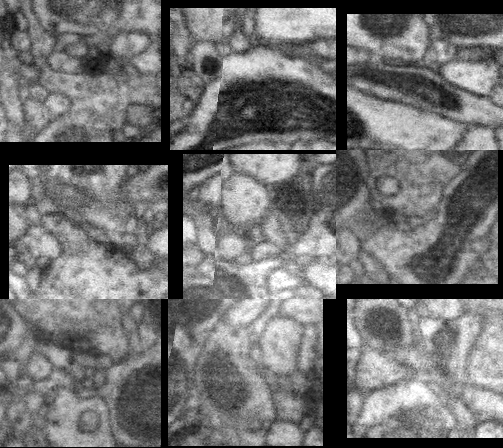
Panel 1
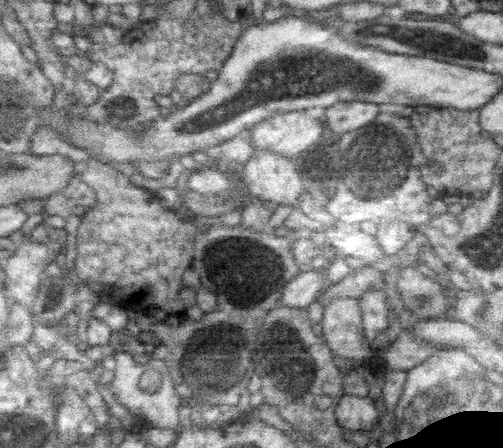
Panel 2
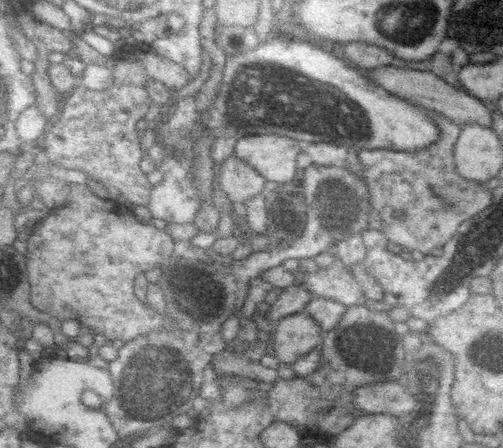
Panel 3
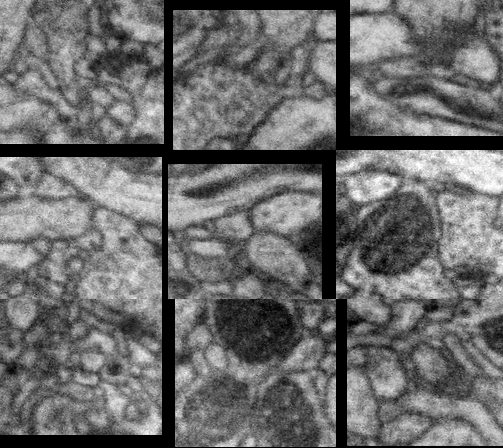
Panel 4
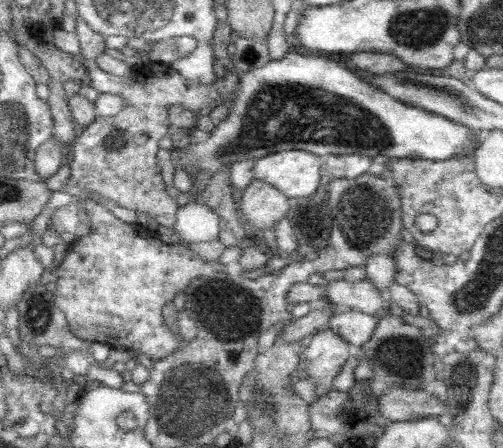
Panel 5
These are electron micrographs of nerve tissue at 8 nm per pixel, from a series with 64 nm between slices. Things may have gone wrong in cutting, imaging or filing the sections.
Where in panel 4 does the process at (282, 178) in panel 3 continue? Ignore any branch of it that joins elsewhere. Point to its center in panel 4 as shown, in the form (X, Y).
(288, 215)

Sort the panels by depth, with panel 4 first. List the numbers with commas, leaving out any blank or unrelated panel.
4, 2, 1, 5, 3

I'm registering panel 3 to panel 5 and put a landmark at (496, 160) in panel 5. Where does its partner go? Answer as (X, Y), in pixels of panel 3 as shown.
(473, 157)

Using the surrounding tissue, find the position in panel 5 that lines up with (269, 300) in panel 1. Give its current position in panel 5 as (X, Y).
(312, 321)

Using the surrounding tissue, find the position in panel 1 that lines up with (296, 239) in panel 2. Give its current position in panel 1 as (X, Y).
(265, 269)

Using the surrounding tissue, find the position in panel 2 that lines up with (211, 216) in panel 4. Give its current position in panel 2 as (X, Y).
(204, 148)

